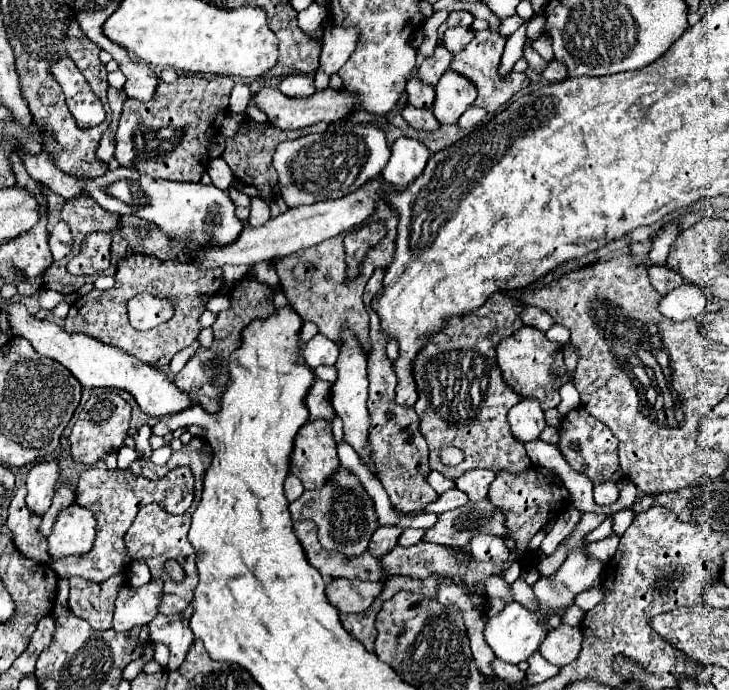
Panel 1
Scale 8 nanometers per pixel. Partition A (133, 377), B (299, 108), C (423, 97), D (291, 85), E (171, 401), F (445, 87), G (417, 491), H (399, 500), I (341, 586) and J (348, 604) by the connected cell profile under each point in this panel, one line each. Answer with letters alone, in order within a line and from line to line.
A E
B
C
D
F
G H
I J

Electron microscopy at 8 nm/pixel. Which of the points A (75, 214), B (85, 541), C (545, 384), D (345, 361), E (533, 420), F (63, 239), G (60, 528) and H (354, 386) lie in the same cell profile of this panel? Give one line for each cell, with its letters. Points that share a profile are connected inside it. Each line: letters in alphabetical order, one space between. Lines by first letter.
A
B G
C
D H
E
F

